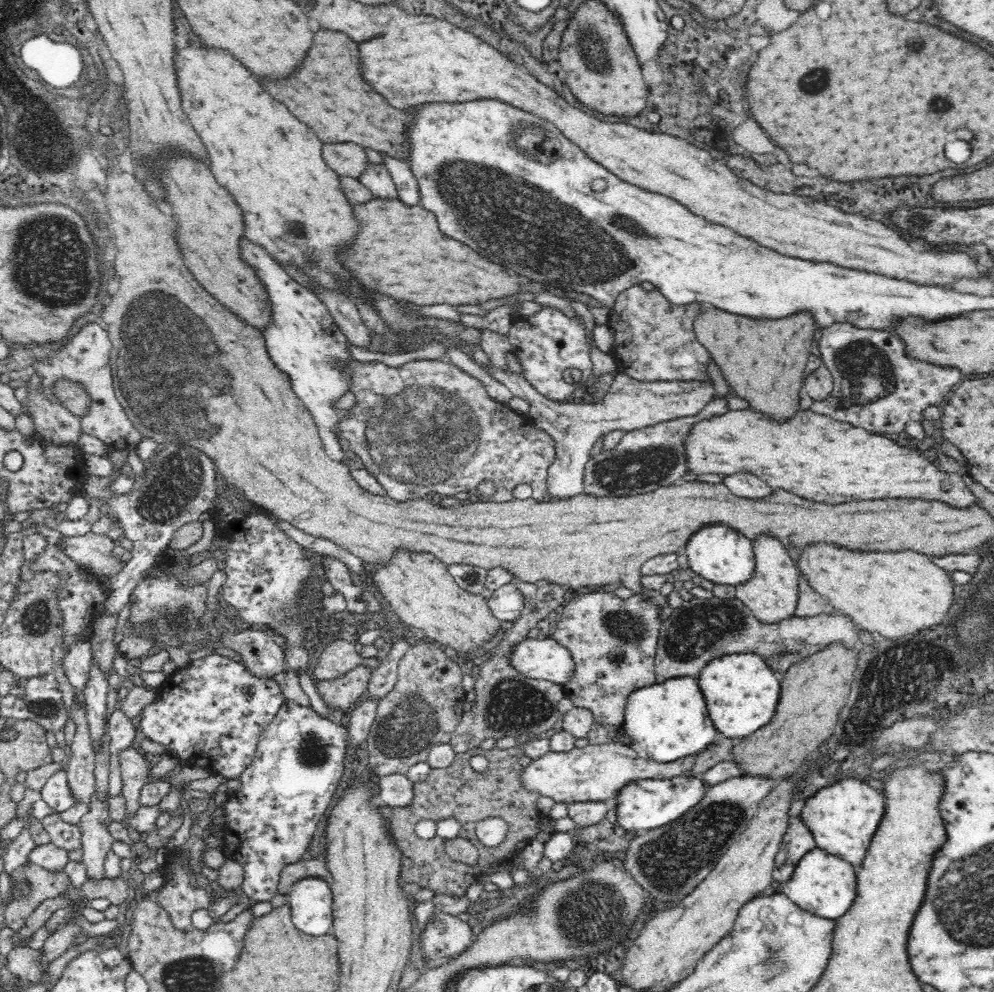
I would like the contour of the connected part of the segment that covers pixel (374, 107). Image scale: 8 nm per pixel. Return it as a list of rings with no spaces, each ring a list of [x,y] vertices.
[[[332,30],[318,32],[312,52],[308,54],[308,60],[304,60],[304,68],[300,68],[300,76],[296,76],[292,84],[264,84],[264,88],[268,88],[268,92],[272,92],[276,100],[284,102],[300,122],[308,124],[314,132],[318,132],[322,142],[356,143],[381,154],[385,153],[390,158],[407,162],[410,159],[410,148],[412,148],[410,135],[412,134],[408,134],[408,130],[414,126],[416,112],[390,106],[390,102],[364,80],[360,46],[342,32],[332,32]]]

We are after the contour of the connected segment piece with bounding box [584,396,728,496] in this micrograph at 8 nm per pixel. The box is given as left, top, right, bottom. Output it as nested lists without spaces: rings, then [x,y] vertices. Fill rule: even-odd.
[[[716,396],[697,416],[678,418],[625,433],[614,450],[602,449],[596,456],[589,457],[585,468],[584,493],[596,496],[634,496],[681,482],[687,470],[682,447],[683,436],[689,426],[724,412],[728,412],[728,400]]]

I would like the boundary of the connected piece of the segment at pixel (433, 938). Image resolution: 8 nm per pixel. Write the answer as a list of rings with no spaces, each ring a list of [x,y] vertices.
[[[435,908],[420,934],[420,948],[436,964],[440,959],[462,954],[473,939],[471,922],[464,922],[458,915]]]

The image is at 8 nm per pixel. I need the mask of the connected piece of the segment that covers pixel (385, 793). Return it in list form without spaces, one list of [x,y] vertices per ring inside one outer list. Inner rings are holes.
[[[403,774],[380,776],[378,780],[380,798],[387,808],[402,810],[412,806],[414,800],[413,782]]]

